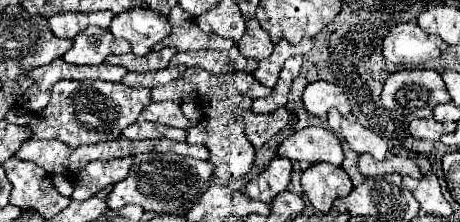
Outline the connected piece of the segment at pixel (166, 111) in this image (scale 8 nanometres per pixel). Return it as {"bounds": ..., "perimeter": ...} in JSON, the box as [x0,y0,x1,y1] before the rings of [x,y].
{"bounds":[141,102,189,128],"perimeter":[[[151,102],[143,110],[141,116],[149,122],[159,122],[159,124],[175,126],[175,128],[187,128],[189,126],[189,120],[183,116],[179,102],[159,102],[159,104]]]}

